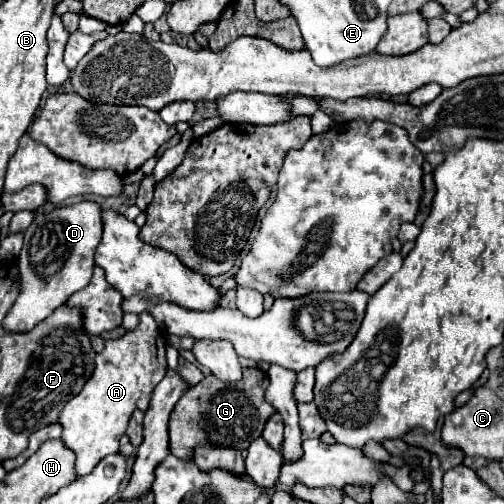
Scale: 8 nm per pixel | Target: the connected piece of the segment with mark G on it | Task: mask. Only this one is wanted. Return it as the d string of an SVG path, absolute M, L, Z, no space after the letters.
M245 368L245 378L241 388L235 384L225 384L213 374L207 374L199 384L191 386L183 398L175 404L169 420L169 448L177 458L191 458L193 448L203 440L215 444L225 444L231 448L247 450L249 444L261 436L265 422L275 414L275 408L269 406L263 398L269 384L267 374L261 368Z

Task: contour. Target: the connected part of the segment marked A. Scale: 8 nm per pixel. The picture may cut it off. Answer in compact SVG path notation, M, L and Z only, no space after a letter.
M149 312L139 314L139 326L121 338L105 340L103 352L95 356L95 372L85 388L65 404L59 416L63 426L61 440L77 456L77 476L89 474L95 464L119 450L119 438L129 426L129 418L135 410L147 410L153 388L167 370L165 358L165 332Z

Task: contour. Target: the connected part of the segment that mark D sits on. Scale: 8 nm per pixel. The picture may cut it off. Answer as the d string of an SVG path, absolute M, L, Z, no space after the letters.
M81 200L71 206L55 208L49 214L35 214L33 224L25 232L25 244L19 254L19 276L21 276L23 288L21 288L21 296L13 304L13 310L9 310L9 314L7 314L5 324L9 330L31 330L37 322L45 320L55 308L65 304L73 292L77 292L89 284L91 274L93 274L93 264L95 264L93 256L95 256L95 250L97 250L97 246L101 242L101 234L103 234L101 212L103 212L101 204L97 204L93 200Z

